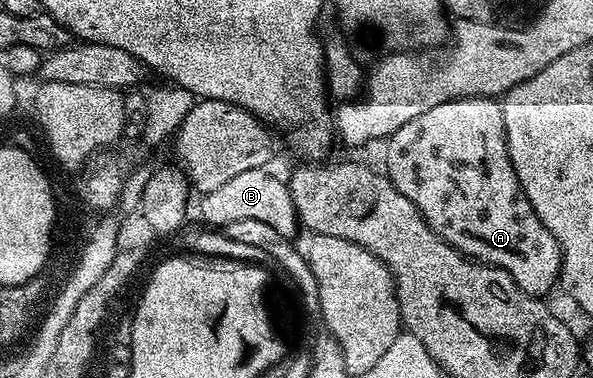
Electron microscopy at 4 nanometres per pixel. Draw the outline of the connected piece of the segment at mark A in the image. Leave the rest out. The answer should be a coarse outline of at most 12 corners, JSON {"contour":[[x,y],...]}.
{"contour":[[460,97],[387,138],[386,175],[461,255],[543,298],[560,248],[504,106]]}

